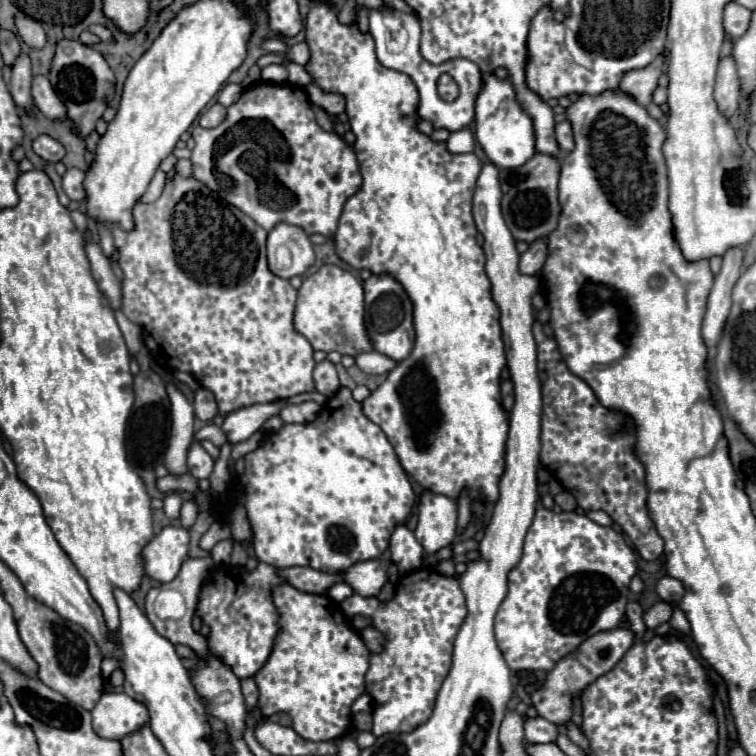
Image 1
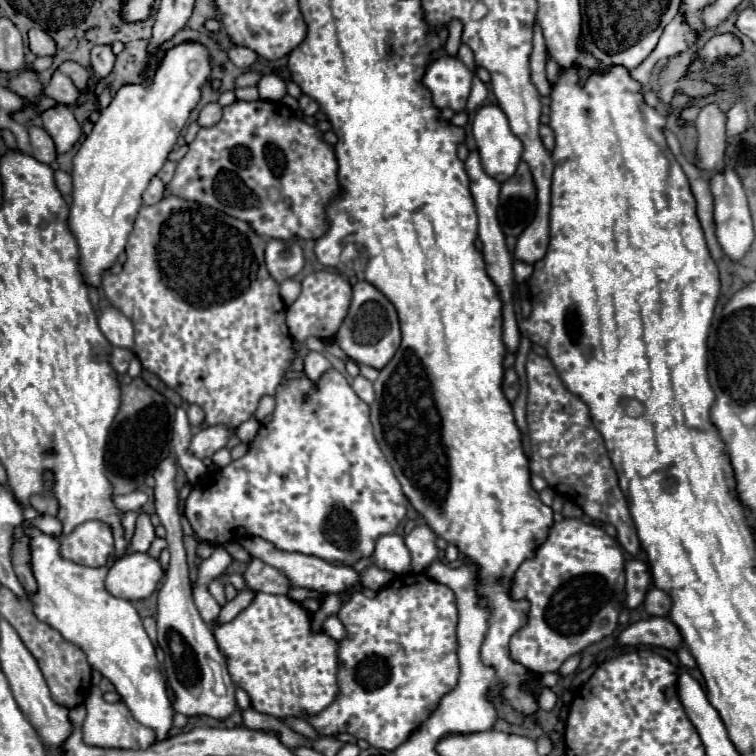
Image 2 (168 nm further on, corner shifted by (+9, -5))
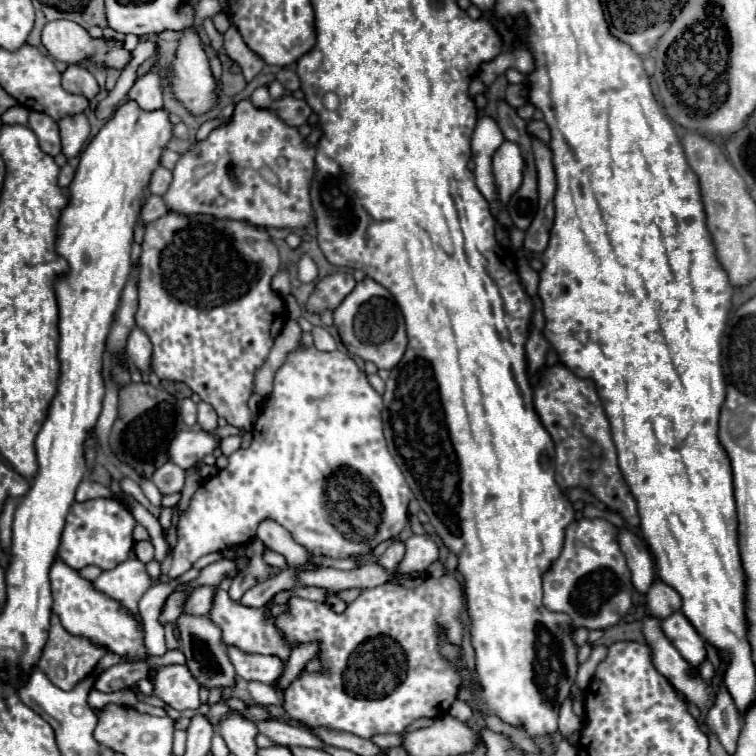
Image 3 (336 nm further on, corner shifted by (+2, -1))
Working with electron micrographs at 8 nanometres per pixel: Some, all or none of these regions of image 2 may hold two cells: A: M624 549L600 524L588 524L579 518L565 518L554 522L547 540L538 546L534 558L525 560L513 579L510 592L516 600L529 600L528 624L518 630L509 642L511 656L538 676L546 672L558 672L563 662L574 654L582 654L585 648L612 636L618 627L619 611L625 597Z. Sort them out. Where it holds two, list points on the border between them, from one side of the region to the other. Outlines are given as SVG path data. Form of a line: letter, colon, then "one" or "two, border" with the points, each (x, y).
A: one

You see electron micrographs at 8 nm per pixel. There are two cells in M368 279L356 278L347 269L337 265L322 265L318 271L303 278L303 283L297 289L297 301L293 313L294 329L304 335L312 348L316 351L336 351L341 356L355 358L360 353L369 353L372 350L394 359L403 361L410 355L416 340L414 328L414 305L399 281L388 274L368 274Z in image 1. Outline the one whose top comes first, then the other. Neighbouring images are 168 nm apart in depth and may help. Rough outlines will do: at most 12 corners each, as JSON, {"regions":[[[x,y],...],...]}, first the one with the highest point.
{"regions":[[[326,264],[297,289],[294,329],[316,351],[374,350],[362,278]],[[388,274],[362,279],[374,350],[403,361],[414,305]]]}

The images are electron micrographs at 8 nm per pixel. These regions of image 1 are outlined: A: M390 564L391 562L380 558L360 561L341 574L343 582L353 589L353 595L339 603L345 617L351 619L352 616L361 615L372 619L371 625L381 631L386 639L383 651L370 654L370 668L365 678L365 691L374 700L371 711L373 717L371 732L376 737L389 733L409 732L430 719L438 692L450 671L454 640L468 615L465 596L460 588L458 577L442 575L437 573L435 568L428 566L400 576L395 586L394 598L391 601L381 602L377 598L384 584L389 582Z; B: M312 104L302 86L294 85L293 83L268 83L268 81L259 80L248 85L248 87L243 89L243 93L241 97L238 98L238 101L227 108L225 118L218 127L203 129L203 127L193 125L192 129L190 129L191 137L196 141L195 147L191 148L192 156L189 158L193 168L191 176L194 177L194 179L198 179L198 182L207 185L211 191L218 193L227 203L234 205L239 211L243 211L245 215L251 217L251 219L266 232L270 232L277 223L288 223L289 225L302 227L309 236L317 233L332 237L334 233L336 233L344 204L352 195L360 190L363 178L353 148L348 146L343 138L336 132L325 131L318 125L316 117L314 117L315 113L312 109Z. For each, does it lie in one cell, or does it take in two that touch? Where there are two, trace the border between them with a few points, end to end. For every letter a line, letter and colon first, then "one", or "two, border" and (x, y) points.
A: two, border (353, 592), (355, 591), (363, 596), (377, 597)
B: one

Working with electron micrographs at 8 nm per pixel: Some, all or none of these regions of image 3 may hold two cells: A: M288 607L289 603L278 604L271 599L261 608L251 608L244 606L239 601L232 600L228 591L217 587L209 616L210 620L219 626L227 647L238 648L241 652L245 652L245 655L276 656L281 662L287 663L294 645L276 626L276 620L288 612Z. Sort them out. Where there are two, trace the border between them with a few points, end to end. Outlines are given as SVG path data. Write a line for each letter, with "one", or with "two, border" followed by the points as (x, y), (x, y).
A: one

